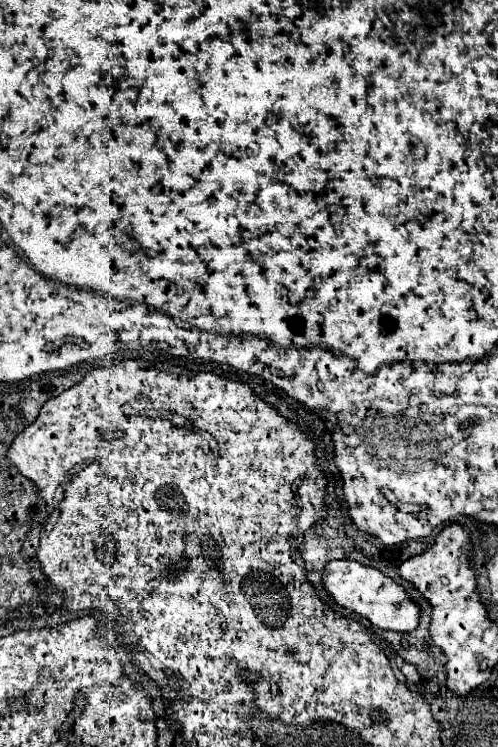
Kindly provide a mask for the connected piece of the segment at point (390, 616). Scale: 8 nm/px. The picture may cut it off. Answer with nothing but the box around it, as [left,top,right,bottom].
[322,560,420,632]

